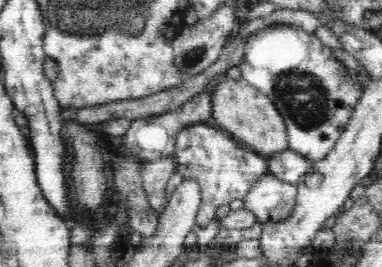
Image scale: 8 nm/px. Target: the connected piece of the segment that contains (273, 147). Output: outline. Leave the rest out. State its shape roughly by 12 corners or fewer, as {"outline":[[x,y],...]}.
{"outline":[[243,78],[212,92],[215,124],[251,151],[289,149],[285,119]]}

